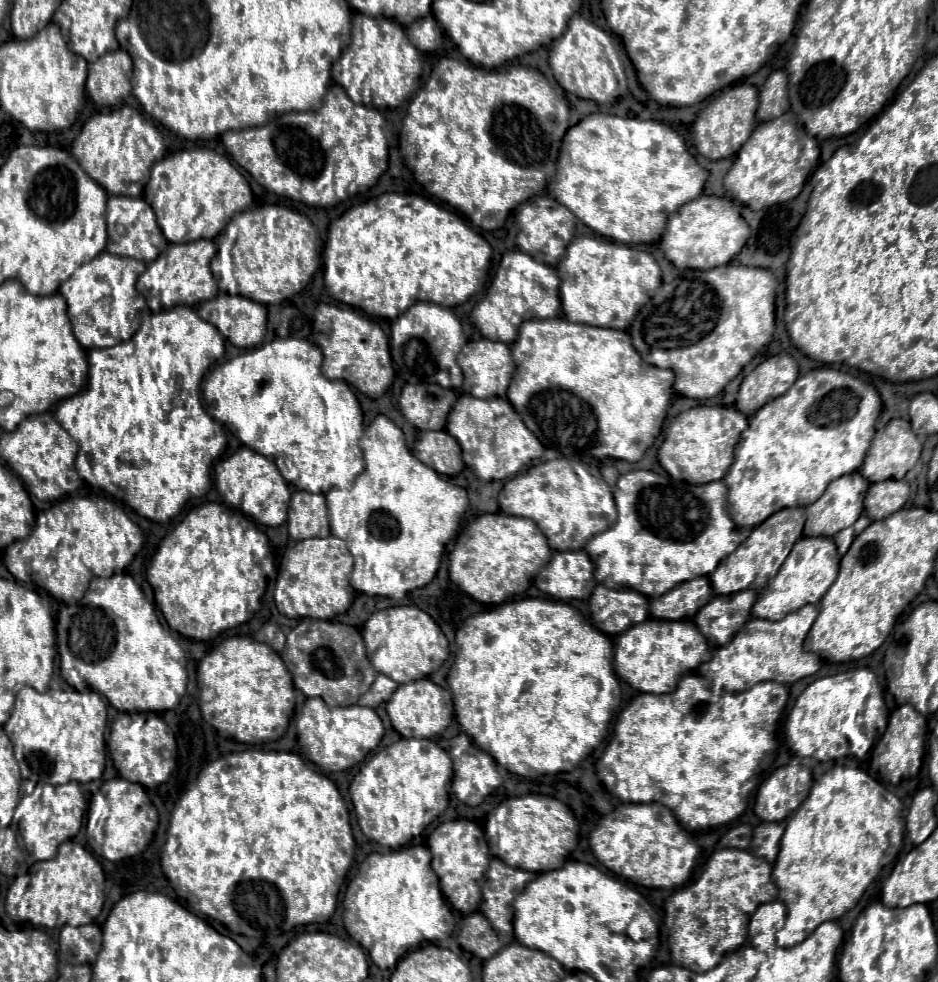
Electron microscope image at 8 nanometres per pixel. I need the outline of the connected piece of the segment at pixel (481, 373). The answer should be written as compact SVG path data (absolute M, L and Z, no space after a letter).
M490 339L468 341L458 353L458 365L464 373L464 385L462 385L464 393L470 393L474 397L506 397L510 375L514 371L512 355L506 343Z

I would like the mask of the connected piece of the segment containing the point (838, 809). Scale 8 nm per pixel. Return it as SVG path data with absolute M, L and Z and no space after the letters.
M836 765L812 785L810 795L786 825L786 831L780 839L780 853L772 871L774 883L778 887L778 899L788 909L786 923L776 933L776 943L780 947L794 947L802 943L820 923L840 919L860 901L866 887L880 873L882 863L886 859L896 859L898 851L894 847L900 849L904 837L903 810L902 801L862 769Z

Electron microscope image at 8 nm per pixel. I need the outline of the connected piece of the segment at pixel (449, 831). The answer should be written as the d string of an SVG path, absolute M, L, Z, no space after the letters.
M468 819L442 823L428 837L427 846L432 851L432 869L440 879L440 889L448 897L452 907L464 915L478 911L478 905L482 899L482 889L478 881L484 879L484 873L490 861L482 827Z

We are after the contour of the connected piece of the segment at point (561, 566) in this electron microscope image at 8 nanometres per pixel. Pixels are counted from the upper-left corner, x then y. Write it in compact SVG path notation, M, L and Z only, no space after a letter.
M582 549L554 553L552 561L536 575L534 585L560 601L588 599L596 587L594 565Z

